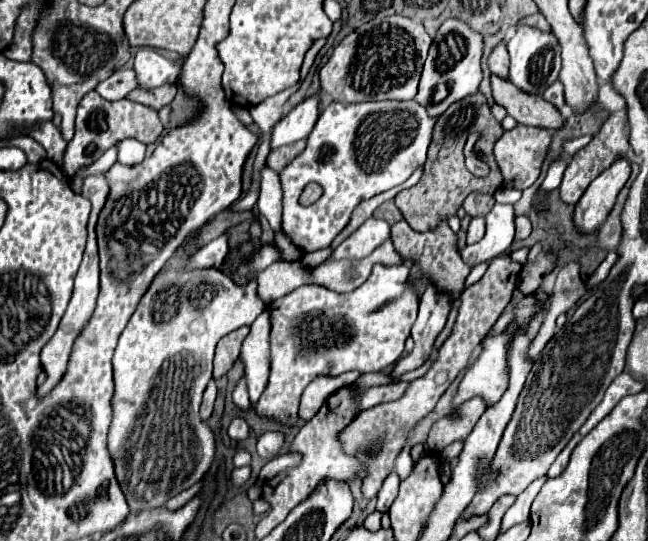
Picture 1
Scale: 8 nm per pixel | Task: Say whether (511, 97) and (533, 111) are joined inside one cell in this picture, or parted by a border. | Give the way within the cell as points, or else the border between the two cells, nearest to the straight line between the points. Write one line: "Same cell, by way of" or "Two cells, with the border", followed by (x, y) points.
Same cell, by way of (533, 108)

